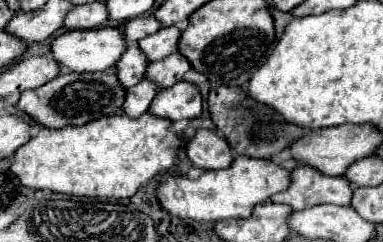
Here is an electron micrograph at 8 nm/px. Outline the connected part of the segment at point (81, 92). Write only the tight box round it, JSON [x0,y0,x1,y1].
[18,72,126,128]

